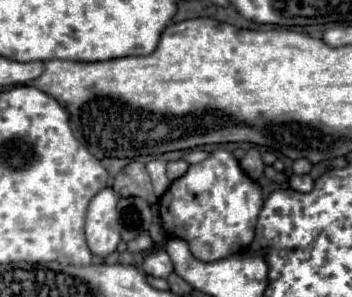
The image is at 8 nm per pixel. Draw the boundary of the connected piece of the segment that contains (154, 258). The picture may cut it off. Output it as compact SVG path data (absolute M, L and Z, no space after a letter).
M159 251L159 253L149 253L143 261L143 269L147 275L153 277L169 277L173 273L173 263L167 255L167 251Z

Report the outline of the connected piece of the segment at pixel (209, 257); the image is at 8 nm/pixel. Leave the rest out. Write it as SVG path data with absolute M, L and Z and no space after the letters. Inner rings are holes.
M219 149L209 159L191 165L183 177L171 183L161 199L159 215L163 213L161 225L165 235L185 239L191 253L201 261L219 261L245 251L253 243L265 195L261 185L239 169L239 161L229 151Z

